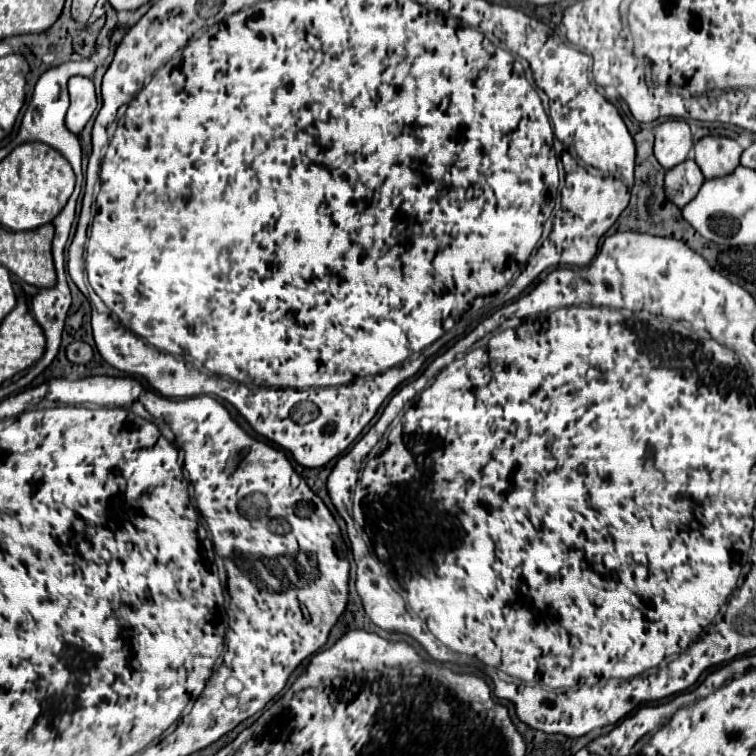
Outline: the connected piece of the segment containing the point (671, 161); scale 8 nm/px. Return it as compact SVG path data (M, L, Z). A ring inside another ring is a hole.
M664 121L656 127L656 141L654 141L654 155L664 169L672 169L674 165L682 163L692 147L692 135L686 121Z

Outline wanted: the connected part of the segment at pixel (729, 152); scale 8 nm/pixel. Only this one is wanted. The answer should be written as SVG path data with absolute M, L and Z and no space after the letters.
M706 135L694 143L694 161L706 179L732 173L740 165L742 147L724 135Z

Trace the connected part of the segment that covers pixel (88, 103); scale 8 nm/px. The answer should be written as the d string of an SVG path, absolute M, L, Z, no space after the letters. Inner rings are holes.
M74 75L74 77L70 77L68 91L70 91L70 107L66 113L66 127L78 135L82 131L82 127L90 121L92 113L96 111L94 83L92 83L92 79Z

